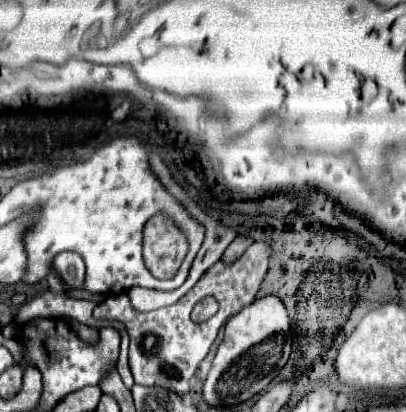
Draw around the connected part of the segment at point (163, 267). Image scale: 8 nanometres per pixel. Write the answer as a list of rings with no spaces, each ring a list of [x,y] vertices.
[[[154,216],[144,228],[144,262],[156,278],[174,278],[188,252],[186,236],[166,216]]]

